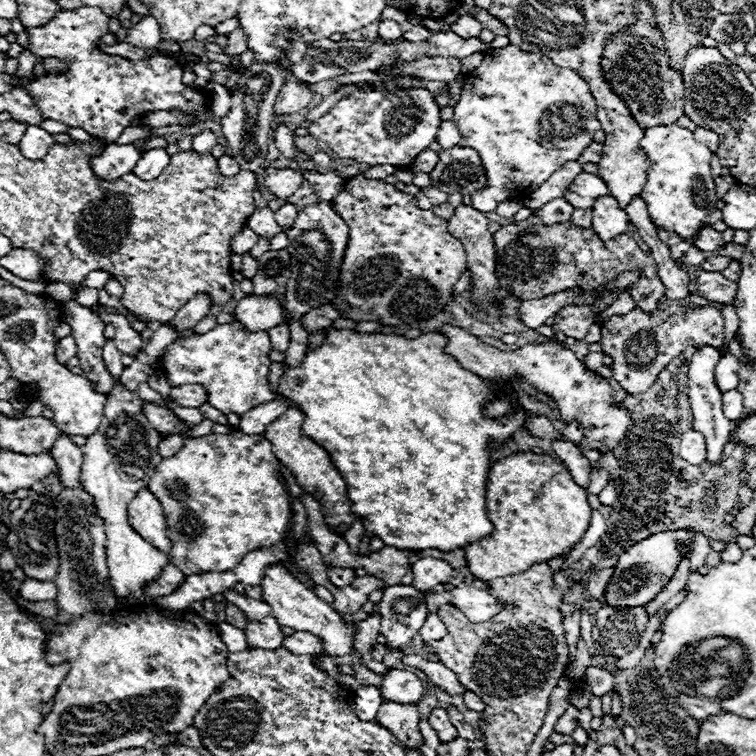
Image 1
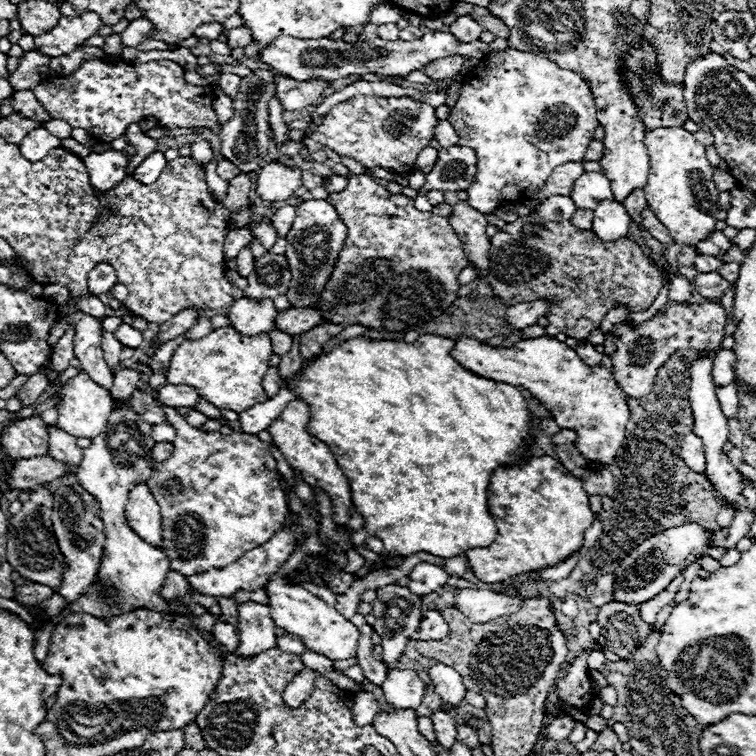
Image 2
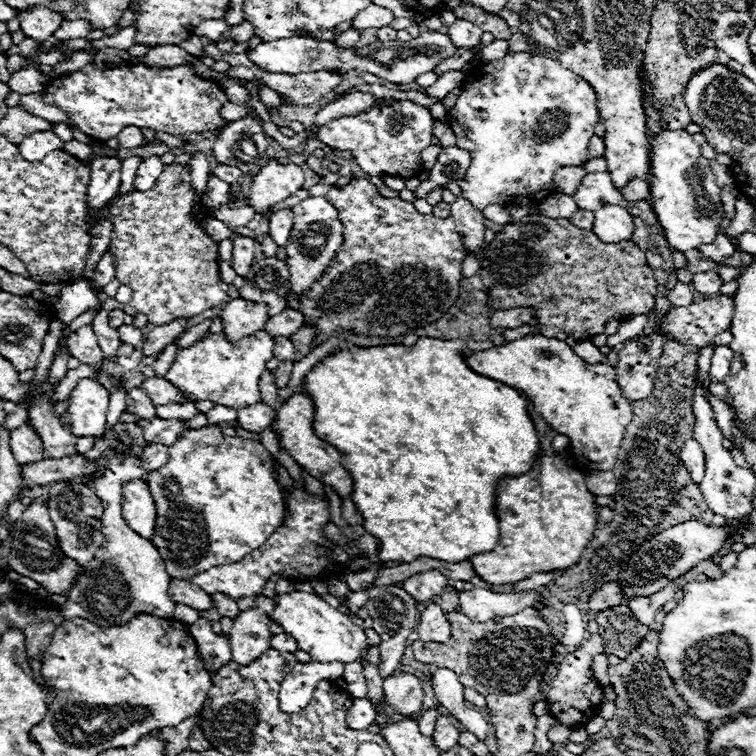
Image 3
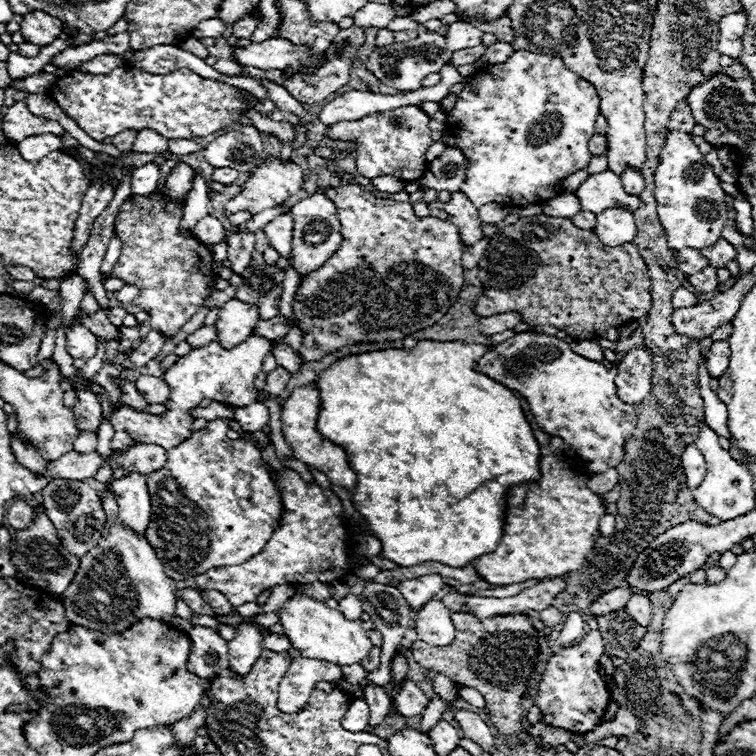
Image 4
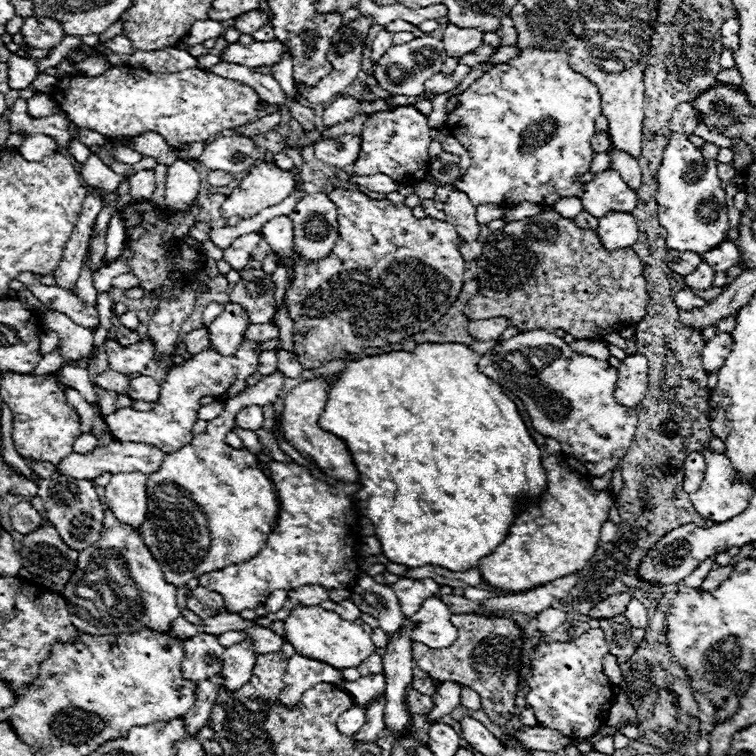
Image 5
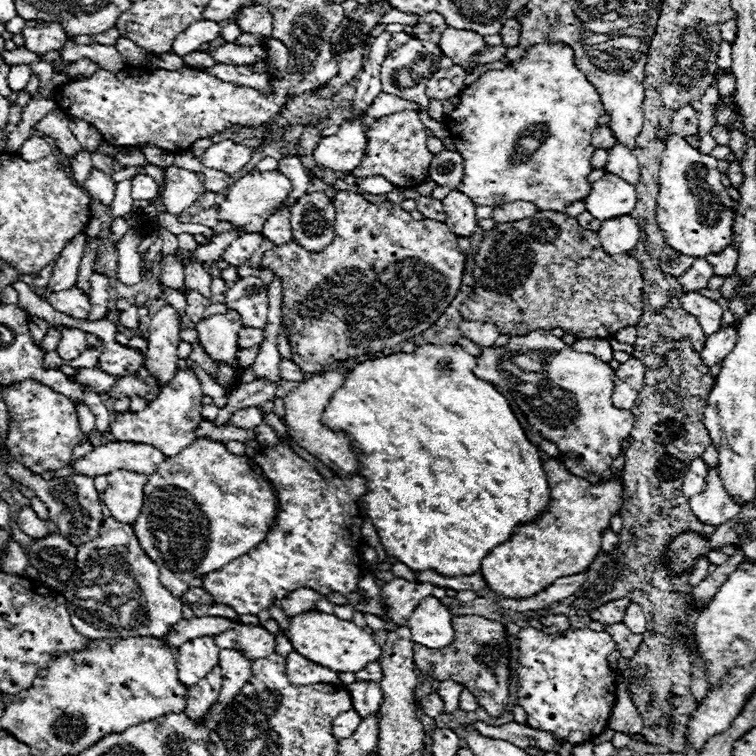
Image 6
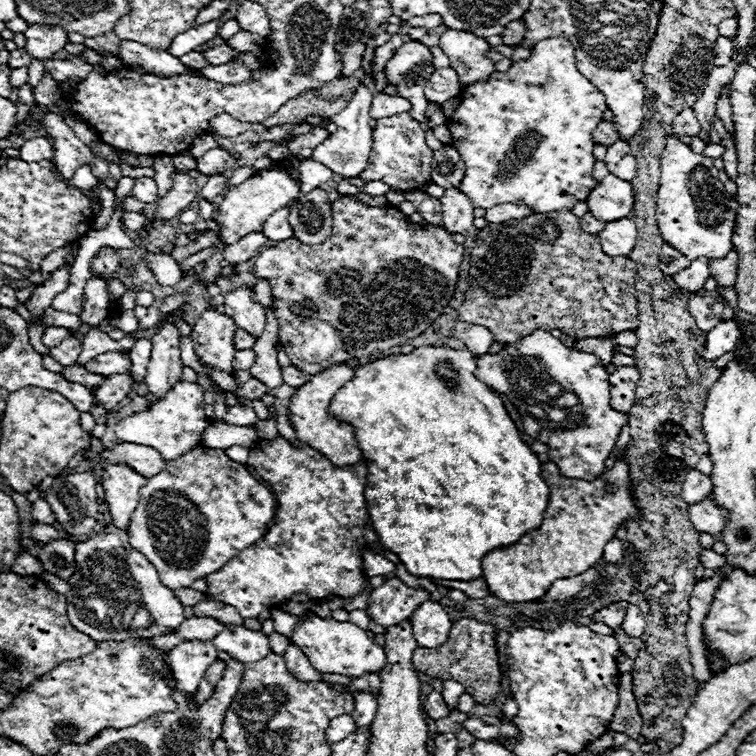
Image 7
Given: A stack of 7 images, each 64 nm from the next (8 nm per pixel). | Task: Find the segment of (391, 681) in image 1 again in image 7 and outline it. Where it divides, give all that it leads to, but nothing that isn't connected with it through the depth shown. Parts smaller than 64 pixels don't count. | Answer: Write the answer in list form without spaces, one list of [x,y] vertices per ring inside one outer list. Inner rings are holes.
[[[430,692],[426,702],[424,702],[424,712],[434,718],[434,720],[440,720],[440,718],[446,718],[450,714],[450,708],[446,706],[444,698],[440,692]]]

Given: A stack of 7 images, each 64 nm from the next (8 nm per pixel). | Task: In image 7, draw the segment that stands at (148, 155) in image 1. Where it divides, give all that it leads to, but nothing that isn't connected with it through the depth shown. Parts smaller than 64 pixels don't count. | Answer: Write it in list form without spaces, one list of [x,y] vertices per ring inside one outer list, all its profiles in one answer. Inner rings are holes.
[[[138,178],[134,188],[132,188],[132,196],[144,204],[156,202],[158,200],[158,192],[156,192],[156,182],[152,178]]]

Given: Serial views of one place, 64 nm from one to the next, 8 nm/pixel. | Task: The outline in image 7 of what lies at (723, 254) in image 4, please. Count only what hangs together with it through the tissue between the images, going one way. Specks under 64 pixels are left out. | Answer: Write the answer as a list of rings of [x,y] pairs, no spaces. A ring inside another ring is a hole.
[[[728,252],[724,260],[710,260],[710,276],[718,282],[718,288],[730,288],[736,284],[738,272],[738,254]]]

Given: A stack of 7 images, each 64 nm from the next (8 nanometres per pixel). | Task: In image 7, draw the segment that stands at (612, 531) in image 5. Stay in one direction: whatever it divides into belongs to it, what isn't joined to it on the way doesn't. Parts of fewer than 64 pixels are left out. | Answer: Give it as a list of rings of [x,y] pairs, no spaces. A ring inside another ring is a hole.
[[[614,538],[614,540],[608,542],[606,548],[604,548],[604,560],[610,562],[610,564],[620,564],[622,558],[624,558],[624,556],[622,556],[622,544],[620,544],[618,538]]]

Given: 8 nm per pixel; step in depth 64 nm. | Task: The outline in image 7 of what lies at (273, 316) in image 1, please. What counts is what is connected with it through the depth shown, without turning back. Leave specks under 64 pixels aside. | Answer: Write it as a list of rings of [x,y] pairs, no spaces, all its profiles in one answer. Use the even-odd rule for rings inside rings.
[[[208,308],[202,318],[192,326],[192,342],[196,356],[202,364],[232,374],[232,362],[236,348],[232,346],[232,338],[236,332],[236,324],[230,316],[218,314],[214,308]]]

